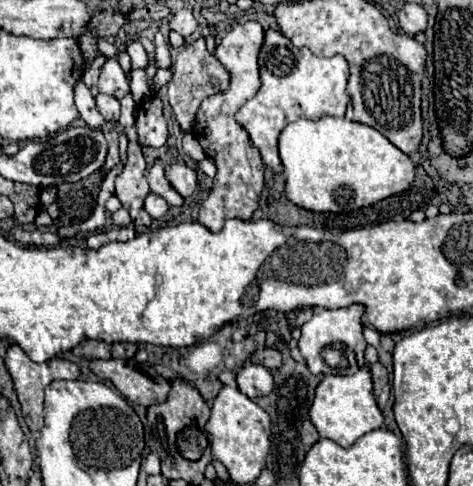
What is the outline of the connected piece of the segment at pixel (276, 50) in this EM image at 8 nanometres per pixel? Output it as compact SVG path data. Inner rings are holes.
M266 28L264 44L258 54L258 66L262 86L256 96L236 112L236 122L246 128L252 144L260 150L264 164L274 172L282 172L276 142L286 124L302 116L344 116L350 100L346 94L348 62L340 54L332 58L314 56L308 48L296 48L278 28Z

